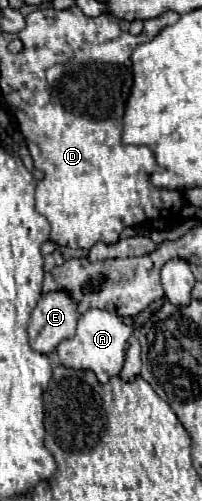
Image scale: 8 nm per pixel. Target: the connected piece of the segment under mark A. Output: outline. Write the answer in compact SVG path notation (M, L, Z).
M87 310L79 316L77 334L73 338L65 338L57 346L57 356L63 366L73 370L91 370L95 372L101 384L107 384L109 378L119 376L125 356L127 356L127 338L131 338L133 328L127 326L120 316L113 316L105 310Z

